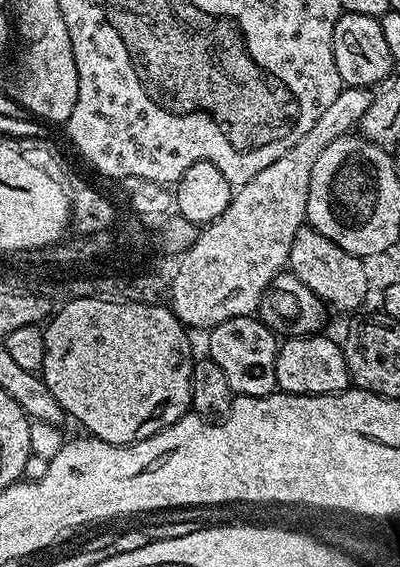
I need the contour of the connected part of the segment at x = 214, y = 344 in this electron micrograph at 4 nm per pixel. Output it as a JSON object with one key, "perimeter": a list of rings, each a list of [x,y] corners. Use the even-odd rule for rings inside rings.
{"perimeter":[[[240,316],[224,320],[209,331],[210,350],[208,357],[228,376],[228,384],[235,395],[268,396],[278,390],[276,380],[276,356],[280,338],[269,326],[262,323],[258,316]]]}

